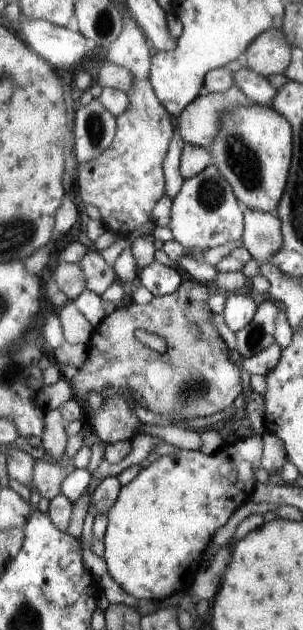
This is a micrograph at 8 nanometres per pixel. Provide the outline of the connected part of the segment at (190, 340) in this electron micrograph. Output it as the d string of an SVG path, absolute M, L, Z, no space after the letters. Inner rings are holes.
M185 280L171 294L153 297L144 305L131 300L106 316L94 328L87 344L85 364L68 380L75 398L85 410L85 418L91 412L87 402L89 394L110 390L121 392L135 406L149 408L155 414L175 414L177 419L172 420L173 426L233 406L235 398L242 396L242 368L211 323L213 313L207 305L210 296L203 284ZM137 328L163 338L165 352L159 353L140 342L133 334Z

